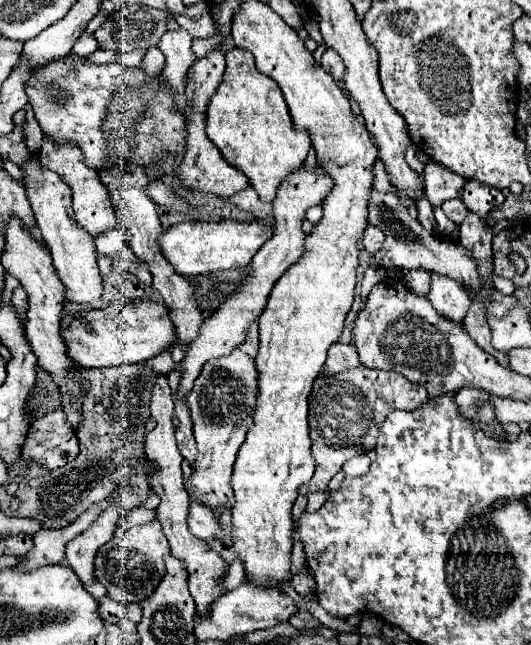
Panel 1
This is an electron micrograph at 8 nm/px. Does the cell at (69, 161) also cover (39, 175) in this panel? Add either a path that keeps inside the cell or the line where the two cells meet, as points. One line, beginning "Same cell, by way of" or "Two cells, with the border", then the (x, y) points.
Two cells, with the border (35, 156), (39, 158), (40, 163), (44, 167), (48, 167), (48, 169), (58, 173), (71, 187), (72, 209), (76, 219)

